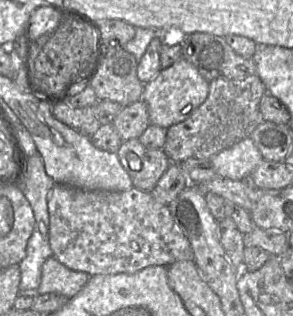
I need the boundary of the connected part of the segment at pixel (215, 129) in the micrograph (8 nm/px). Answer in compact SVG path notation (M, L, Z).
M257 75L245 79L217 78L209 82L209 93L204 101L186 120L167 128L166 141L162 148L171 162L181 163L189 158L211 159L219 152L248 138L263 121L259 111L262 96L267 90Z

